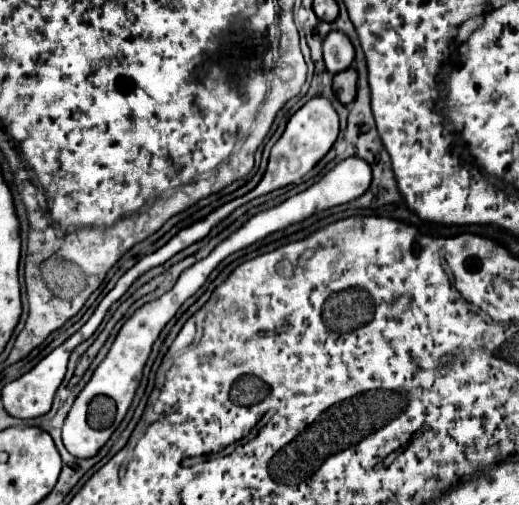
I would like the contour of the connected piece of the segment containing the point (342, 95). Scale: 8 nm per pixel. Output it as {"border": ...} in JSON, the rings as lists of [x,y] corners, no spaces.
{"border":[[[348,68],[344,72],[338,72],[334,76],[334,84],[332,84],[332,90],[336,94],[336,98],[346,106],[350,104],[354,98],[356,98],[356,80],[358,80],[358,74],[354,68]]]}

